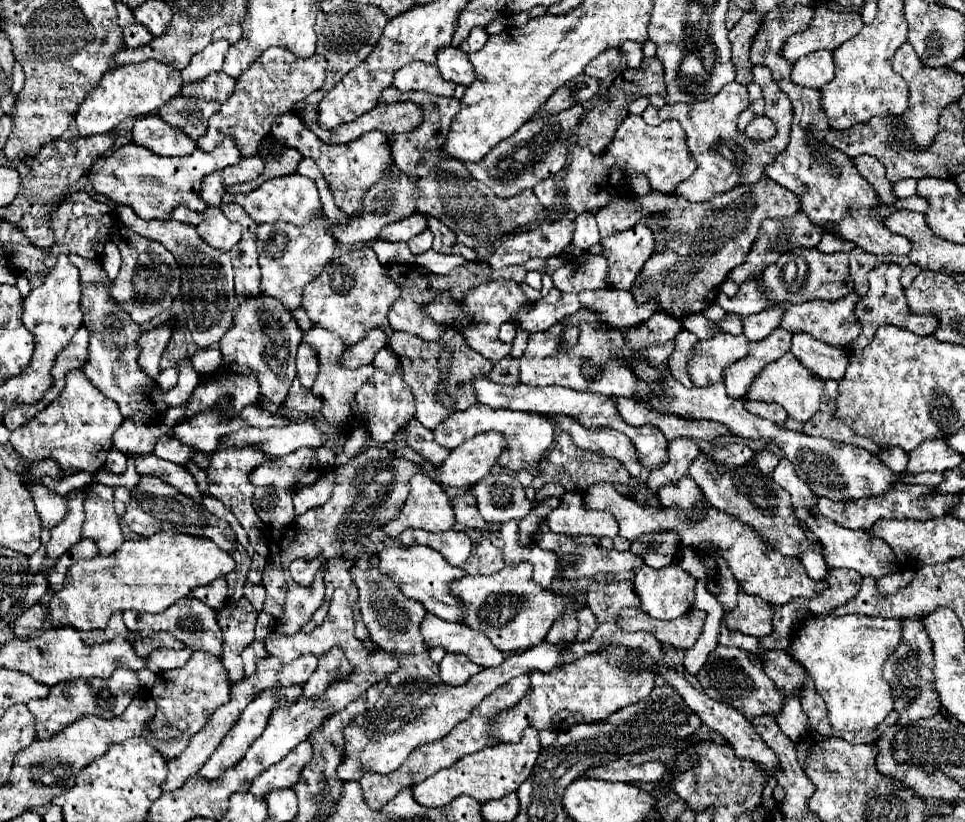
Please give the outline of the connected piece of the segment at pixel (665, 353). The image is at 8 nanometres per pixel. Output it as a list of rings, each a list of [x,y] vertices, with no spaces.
[[[669,340],[665,346],[649,346],[649,354],[645,354],[645,358],[649,358],[649,362],[661,364],[667,362],[671,352],[673,352],[673,340]]]

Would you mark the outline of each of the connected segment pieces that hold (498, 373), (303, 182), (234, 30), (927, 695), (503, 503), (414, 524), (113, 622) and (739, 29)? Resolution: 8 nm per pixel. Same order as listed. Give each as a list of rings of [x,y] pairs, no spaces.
[[[508,355],[501,362],[495,362],[487,378],[497,384],[519,384],[519,360]]]
[[[293,174],[289,178],[271,178],[269,182],[263,182],[257,190],[249,194],[225,194],[223,202],[235,202],[247,210],[247,214],[257,222],[291,222],[291,224],[305,224],[309,218],[323,214],[317,186],[311,178],[305,178],[301,174]]]
[[[225,24],[223,28],[213,32],[213,40],[227,40],[229,44],[235,44],[241,38],[241,26],[237,24]]]
[[[905,618],[903,624],[903,638],[897,650],[887,658],[883,676],[891,684],[895,710],[899,712],[899,724],[907,726],[921,718],[933,718],[939,710],[939,696],[933,686],[933,644],[925,632],[921,618]]]
[[[507,472],[485,476],[475,488],[479,512],[487,522],[503,524],[510,520],[521,520],[533,511],[537,500],[529,500],[523,486]]]
[[[425,474],[411,478],[411,492],[401,514],[383,526],[387,536],[397,538],[407,528],[445,532],[453,528],[455,512],[451,498]]]
[[[117,612],[117,614],[113,614],[113,616],[109,618],[109,624],[107,624],[107,628],[105,628],[103,632],[105,632],[107,640],[113,638],[113,636],[125,636],[125,638],[127,638],[129,634],[133,634],[133,632],[127,630],[127,626],[125,626],[125,622],[123,622],[123,618],[121,618],[121,612]]]
[[[747,12],[728,34],[731,48],[733,48],[733,64],[737,70],[735,80],[745,86],[753,82],[753,76],[751,76],[753,64],[749,60],[749,46],[751,46],[755,34],[759,32],[759,28],[763,28],[763,18],[757,16],[755,12]]]

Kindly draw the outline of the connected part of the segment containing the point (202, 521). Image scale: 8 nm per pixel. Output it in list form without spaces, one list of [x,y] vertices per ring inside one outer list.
[[[141,476],[141,482],[131,490],[133,502],[129,504],[129,510],[125,512],[123,520],[125,524],[139,536],[151,536],[161,530],[177,530],[185,532],[189,536],[201,536],[213,540],[219,548],[233,552],[235,548],[235,532],[227,520],[221,520],[213,516],[203,504],[197,504],[193,498],[181,494],[177,488],[161,482],[155,476]]]

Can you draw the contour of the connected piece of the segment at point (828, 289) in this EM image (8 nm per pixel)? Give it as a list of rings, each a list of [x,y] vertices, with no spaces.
[[[797,248],[789,254],[783,254],[775,264],[767,266],[763,276],[763,290],[757,286],[757,280],[743,282],[739,286],[739,292],[733,298],[717,298],[715,302],[727,310],[737,312],[741,316],[751,316],[757,312],[763,312],[771,308],[773,304],[785,302],[785,304],[801,304],[809,300],[837,300],[845,294],[853,292],[853,278],[849,273],[848,253],[825,254],[817,248]]]

